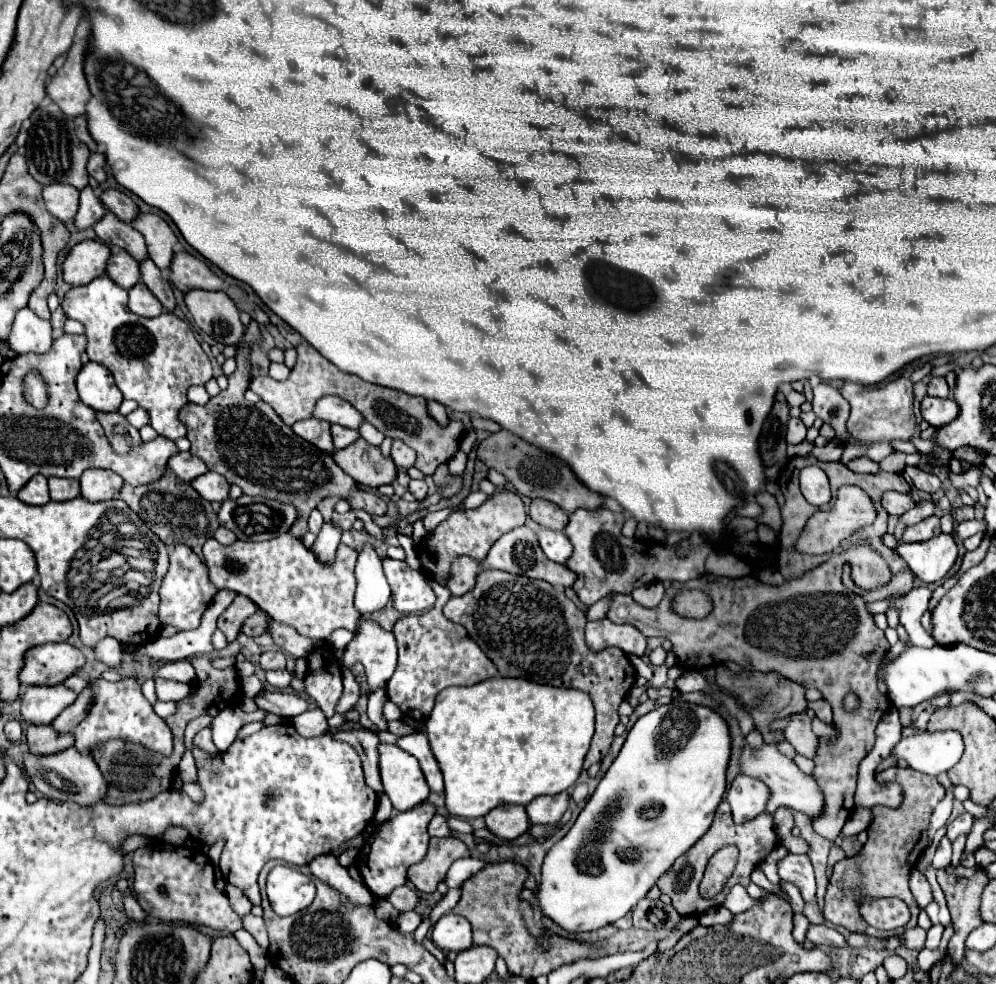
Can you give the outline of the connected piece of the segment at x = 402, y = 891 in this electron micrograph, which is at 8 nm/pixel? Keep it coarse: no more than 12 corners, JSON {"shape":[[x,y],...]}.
{"shape":[[400,886],[388,896],[400,914],[416,910],[418,892]]}

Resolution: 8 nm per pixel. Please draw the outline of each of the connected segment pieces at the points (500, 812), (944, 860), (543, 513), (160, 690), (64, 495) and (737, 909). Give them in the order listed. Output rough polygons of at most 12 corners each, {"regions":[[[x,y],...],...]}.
{"regions":[[[522,806],[492,808],[486,828],[500,840],[516,840],[528,828]],[[944,836],[936,848],[932,866],[950,866],[952,842]],[[532,500],[530,518],[564,530],[568,514],[550,500]],[[156,678],[160,700],[182,700],[190,684]],[[50,476],[56,502],[80,496],[78,480]],[[732,886],[724,908],[734,914],[759,903],[748,896],[744,886]]]}

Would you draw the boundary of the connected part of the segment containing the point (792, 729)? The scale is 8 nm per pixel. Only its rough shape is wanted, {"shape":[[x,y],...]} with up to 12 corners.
{"shape":[[806,712],[792,714],[782,730],[798,754],[812,758],[816,734]]}

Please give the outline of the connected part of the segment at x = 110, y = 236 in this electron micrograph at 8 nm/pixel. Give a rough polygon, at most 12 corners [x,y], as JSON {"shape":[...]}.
{"shape":[[106,212],[94,224],[104,244],[124,248],[138,262],[148,256],[144,238]]}

